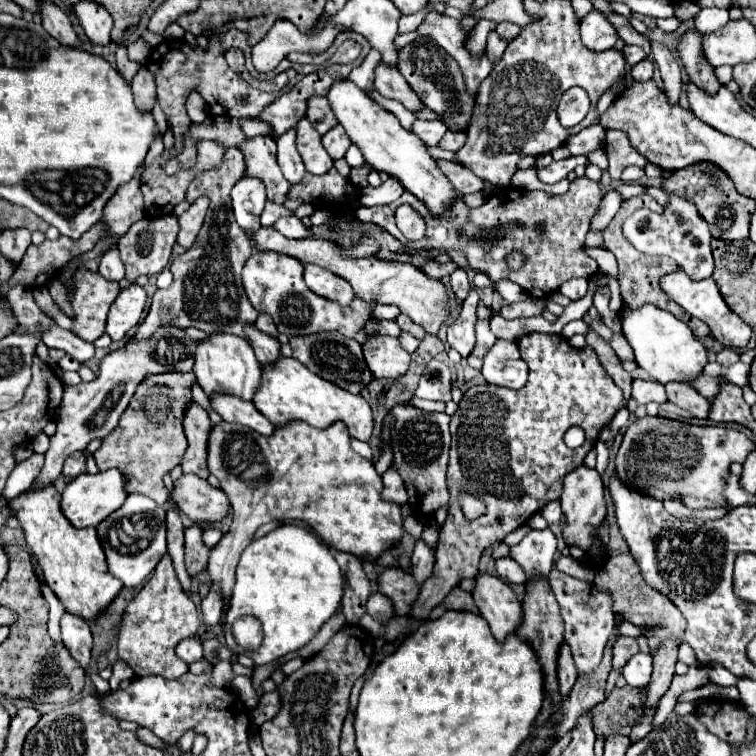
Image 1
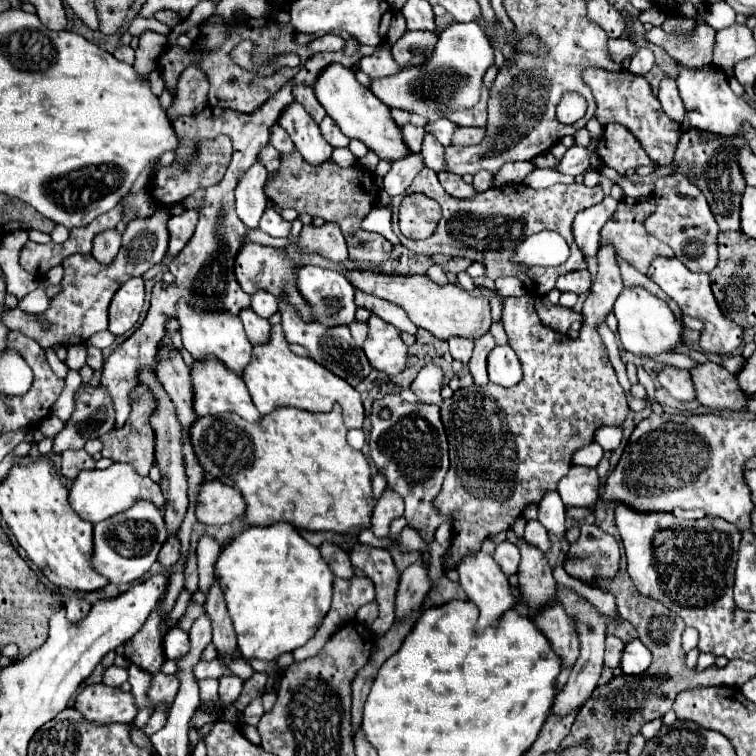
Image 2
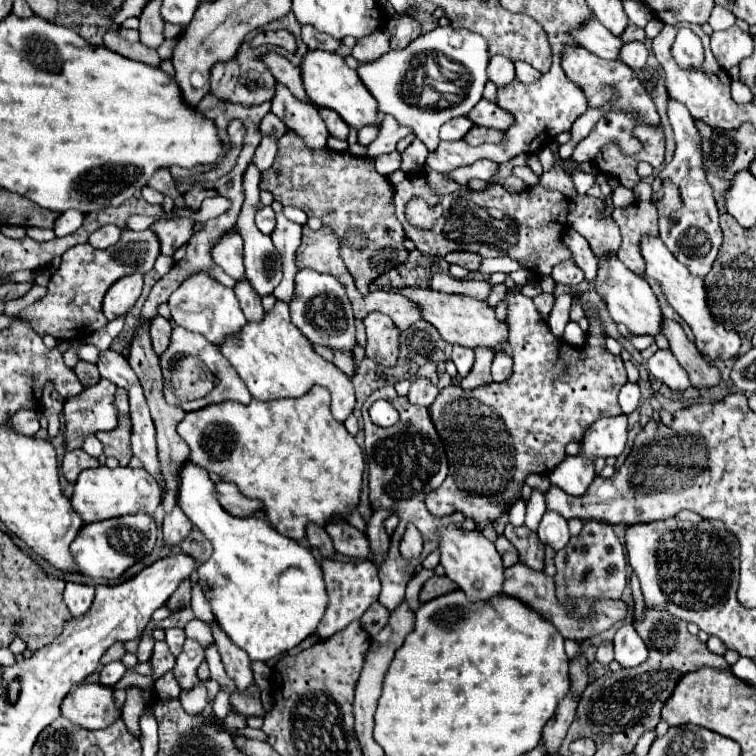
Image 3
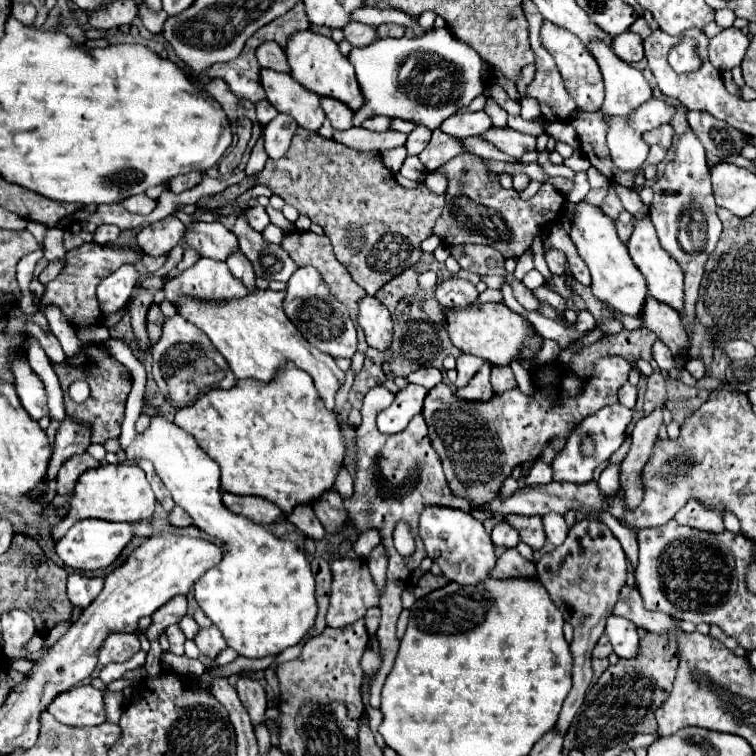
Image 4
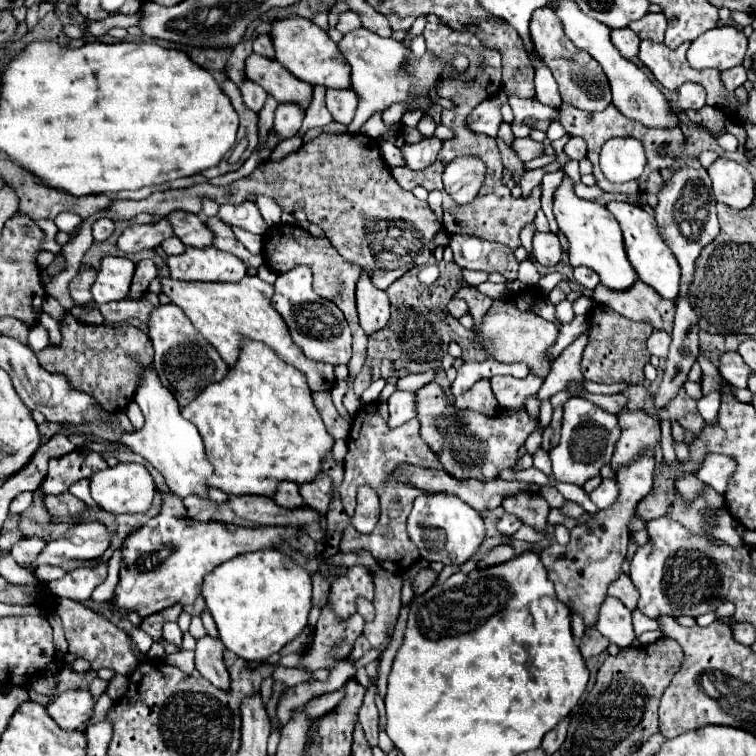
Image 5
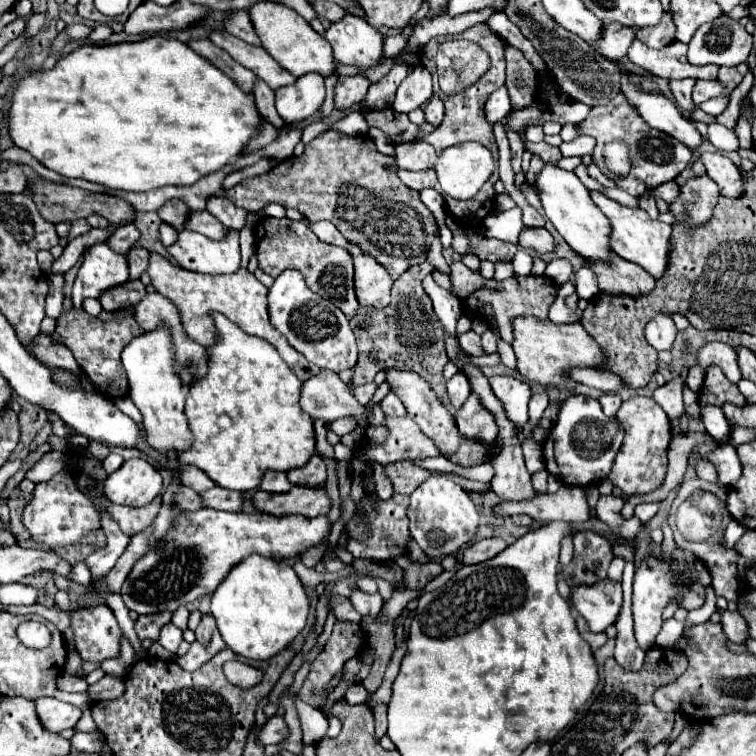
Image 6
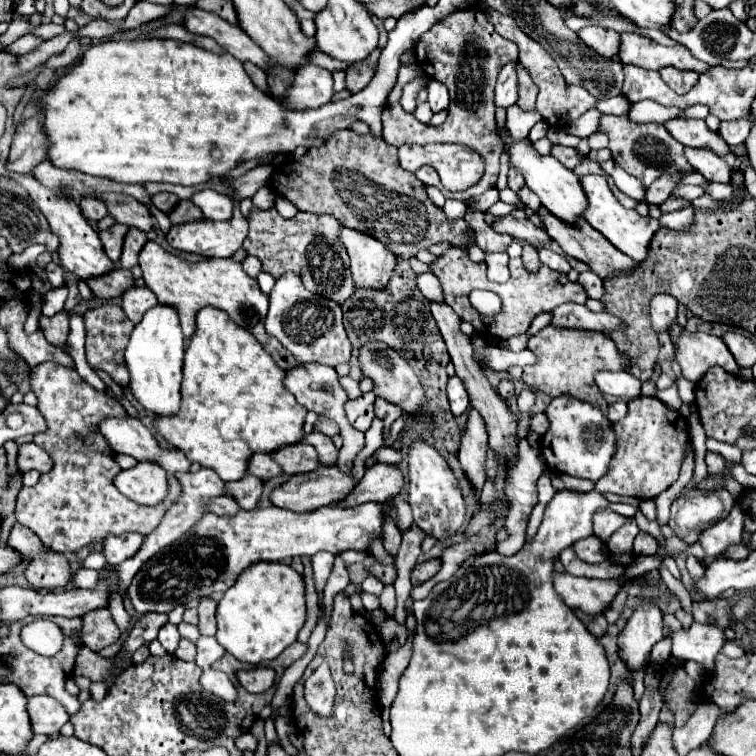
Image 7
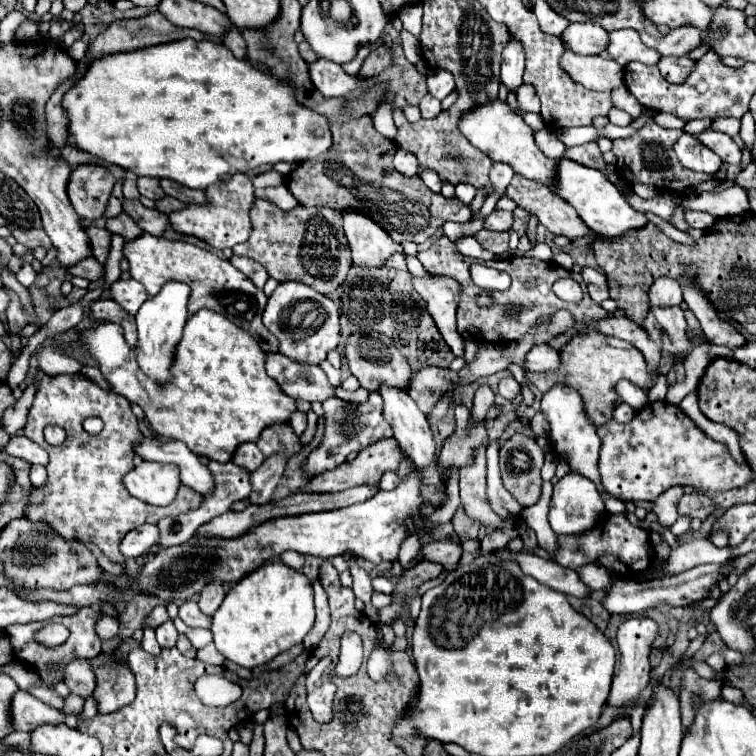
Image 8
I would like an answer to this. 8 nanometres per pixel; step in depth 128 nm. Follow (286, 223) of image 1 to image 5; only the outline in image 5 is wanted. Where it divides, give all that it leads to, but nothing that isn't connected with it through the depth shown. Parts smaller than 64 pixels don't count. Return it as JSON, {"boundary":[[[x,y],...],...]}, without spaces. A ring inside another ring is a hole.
{"boundary":[[[254,202],[224,204],[224,206],[220,206],[218,216],[220,216],[226,224],[244,228],[244,230],[248,230],[248,232],[252,232],[252,234],[264,234],[266,228],[268,228]]]}

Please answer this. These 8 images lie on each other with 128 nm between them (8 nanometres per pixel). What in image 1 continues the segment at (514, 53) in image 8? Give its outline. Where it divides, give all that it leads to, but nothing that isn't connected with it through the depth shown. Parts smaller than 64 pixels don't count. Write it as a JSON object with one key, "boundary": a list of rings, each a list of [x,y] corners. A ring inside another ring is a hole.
{"boundary":[[[416,120],[414,126],[412,126],[414,134],[420,136],[420,140],[428,146],[438,146],[440,138],[444,136],[444,132],[448,130],[440,120],[434,120],[434,122],[422,122],[422,120]]]}

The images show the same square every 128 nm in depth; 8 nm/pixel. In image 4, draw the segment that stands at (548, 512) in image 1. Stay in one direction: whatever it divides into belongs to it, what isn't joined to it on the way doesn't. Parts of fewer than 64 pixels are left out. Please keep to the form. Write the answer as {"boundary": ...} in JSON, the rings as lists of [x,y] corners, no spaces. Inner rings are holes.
{"boundary":[[[546,514],[544,516],[544,530],[546,530],[546,538],[554,546],[560,546],[568,536],[568,526],[564,522],[564,516],[560,516],[560,514]]]}

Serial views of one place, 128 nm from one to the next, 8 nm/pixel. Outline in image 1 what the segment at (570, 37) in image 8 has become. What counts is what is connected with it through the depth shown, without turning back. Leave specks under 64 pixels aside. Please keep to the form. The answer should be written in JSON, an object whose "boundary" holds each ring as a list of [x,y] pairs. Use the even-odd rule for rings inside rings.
{"boundary":[[[644,58],[644,62],[638,62],[636,66],[630,68],[630,74],[636,82],[646,82],[652,78],[652,72],[654,72],[654,64],[650,58]]]}

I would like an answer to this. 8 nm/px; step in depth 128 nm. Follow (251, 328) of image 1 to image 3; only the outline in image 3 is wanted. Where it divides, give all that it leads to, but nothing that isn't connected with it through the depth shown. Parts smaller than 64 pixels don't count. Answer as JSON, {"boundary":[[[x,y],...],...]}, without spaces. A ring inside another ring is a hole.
{"boundary":[[[242,278],[240,282],[236,282],[234,292],[240,300],[240,306],[246,314],[246,320],[260,320],[262,314],[264,314],[264,308],[260,304],[260,296],[256,294],[256,290],[252,290],[248,278]]]}

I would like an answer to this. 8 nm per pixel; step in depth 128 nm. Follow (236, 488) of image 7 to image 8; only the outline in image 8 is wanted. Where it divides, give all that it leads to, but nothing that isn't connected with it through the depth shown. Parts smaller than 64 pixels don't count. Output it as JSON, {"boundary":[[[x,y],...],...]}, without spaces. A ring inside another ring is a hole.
{"boundary":[[[284,452],[272,454],[272,456],[266,456],[260,470],[252,472],[252,494],[250,494],[252,504],[270,502],[282,474],[284,474],[286,462],[288,462],[288,456]]]}

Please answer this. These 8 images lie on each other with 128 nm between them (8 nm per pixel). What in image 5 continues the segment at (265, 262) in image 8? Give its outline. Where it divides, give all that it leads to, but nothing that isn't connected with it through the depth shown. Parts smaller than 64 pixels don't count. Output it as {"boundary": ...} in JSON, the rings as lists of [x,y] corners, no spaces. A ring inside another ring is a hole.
{"boundary":[[[278,224],[278,226],[272,226],[264,232],[262,236],[264,240],[264,262],[276,272],[288,272],[300,264],[312,268],[312,274],[314,274],[314,290],[316,294],[320,294],[322,298],[334,302],[346,316],[348,324],[350,324],[350,330],[352,330],[352,336],[354,336],[354,354],[352,354],[352,360],[348,362],[348,370],[350,370],[350,376],[348,376],[348,392],[344,394],[344,408],[348,410],[348,414],[356,414],[360,408],[362,408],[362,402],[360,398],[354,394],[354,378],[358,376],[362,364],[364,364],[364,358],[366,358],[366,334],[364,330],[360,330],[360,322],[358,320],[358,312],[356,309],[356,298],[354,298],[354,288],[356,288],[356,282],[358,282],[358,276],[360,276],[360,268],[358,266],[352,266],[352,262],[344,262],[344,258],[340,258],[340,252],[328,242],[328,238],[316,238],[312,236],[310,232],[306,232],[304,228],[296,226],[296,224]]]}

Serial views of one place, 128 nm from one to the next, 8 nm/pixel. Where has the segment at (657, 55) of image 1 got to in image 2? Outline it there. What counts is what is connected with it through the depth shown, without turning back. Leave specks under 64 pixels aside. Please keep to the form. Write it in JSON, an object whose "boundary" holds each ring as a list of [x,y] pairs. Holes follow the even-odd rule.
{"boundary":[[[664,78],[660,82],[658,100],[662,104],[662,110],[668,114],[668,118],[672,118],[678,124],[684,124],[686,110],[684,110],[684,104],[682,104],[682,98],[678,94],[678,88],[676,88],[674,78]]]}

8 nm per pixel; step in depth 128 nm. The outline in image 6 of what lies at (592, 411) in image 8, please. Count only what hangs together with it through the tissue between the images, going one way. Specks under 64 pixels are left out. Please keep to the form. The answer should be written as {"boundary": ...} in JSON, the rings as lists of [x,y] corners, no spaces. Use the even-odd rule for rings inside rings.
{"boundary":[[[516,318],[512,348],[518,358],[520,376],[528,382],[542,384],[544,388],[556,386],[574,390],[578,382],[572,382],[572,378],[568,378],[568,370],[574,370],[576,366],[600,368],[606,364],[604,350],[596,346],[596,340],[584,330],[584,326],[580,326],[580,322],[554,324],[550,320],[538,320],[538,318]]]}

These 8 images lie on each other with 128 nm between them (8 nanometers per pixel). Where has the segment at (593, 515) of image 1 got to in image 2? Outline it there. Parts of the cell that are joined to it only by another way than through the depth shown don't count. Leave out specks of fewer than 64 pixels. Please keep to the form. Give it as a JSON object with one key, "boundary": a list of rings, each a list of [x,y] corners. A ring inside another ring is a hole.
{"boundary":[[[570,466],[570,472],[558,482],[558,494],[566,506],[592,506],[600,496],[600,480],[594,468]]]}

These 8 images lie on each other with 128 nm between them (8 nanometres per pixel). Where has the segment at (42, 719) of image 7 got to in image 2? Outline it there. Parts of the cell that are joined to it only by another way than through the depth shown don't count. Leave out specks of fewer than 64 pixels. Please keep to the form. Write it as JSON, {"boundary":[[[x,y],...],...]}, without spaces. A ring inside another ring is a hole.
{"boundary":[[[106,684],[86,686],[76,696],[74,710],[78,710],[84,716],[84,720],[92,724],[130,724],[136,716],[136,704],[132,694]]]}

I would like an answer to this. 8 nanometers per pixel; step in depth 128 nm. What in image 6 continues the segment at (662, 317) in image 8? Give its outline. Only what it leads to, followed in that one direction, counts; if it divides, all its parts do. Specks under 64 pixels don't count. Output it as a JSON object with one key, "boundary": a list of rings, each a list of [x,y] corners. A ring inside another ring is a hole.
{"boundary":[[[706,342],[696,356],[696,366],[700,366],[702,370],[706,370],[708,366],[716,364],[722,368],[722,372],[728,376],[730,382],[738,382],[742,378],[740,370],[738,370],[738,360],[736,360],[736,352],[732,346],[724,344],[724,342]],[[676,376],[674,380],[670,380],[666,386],[660,386],[658,390],[654,390],[654,400],[664,408],[664,412],[668,414],[668,418],[676,420],[684,414],[684,402],[682,402],[682,386],[684,380],[682,376]]]}

